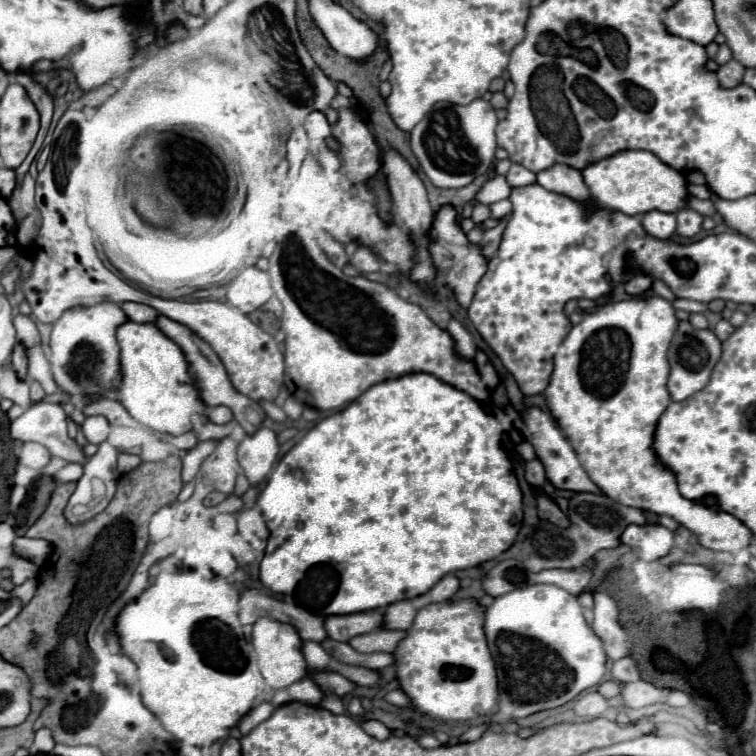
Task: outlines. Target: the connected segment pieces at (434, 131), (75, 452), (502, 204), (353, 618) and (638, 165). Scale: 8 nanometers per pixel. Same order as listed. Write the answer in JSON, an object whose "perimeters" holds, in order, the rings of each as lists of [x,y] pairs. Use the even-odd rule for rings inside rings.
{"perimeters":[[[[476,99],[470,105],[438,103],[410,131],[412,151],[436,187],[464,187],[490,169],[496,153],[496,123],[496,111],[484,99]]],[[[40,401],[30,405],[24,415],[12,421],[10,437],[18,441],[36,441],[54,457],[70,463],[86,461],[80,445],[68,437],[68,417],[60,403]]],[[[504,199],[504,201],[498,201],[498,203],[490,205],[490,217],[492,217],[492,219],[498,219],[498,221],[504,219],[504,217],[508,217],[510,211],[512,211],[510,199]]],[[[374,609],[374,611],[352,613],[342,617],[326,617],[328,637],[334,641],[350,641],[356,635],[370,633],[382,627],[382,613],[384,609]]],[[[628,149],[614,153],[614,157],[606,157],[606,161],[586,165],[586,169],[582,169],[580,173],[598,203],[626,215],[642,215],[652,209],[674,213],[686,205],[686,177],[680,171],[670,169],[650,151]]]]}

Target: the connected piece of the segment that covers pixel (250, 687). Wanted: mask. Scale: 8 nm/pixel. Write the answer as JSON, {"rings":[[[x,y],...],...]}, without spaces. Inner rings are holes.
{"rings":[[[190,569],[178,573],[160,571],[156,581],[134,601],[126,603],[116,617],[114,631],[120,639],[122,653],[138,665],[140,697],[144,705],[170,727],[170,733],[176,739],[196,747],[226,739],[228,729],[238,725],[238,721],[252,709],[258,693],[256,677],[246,675],[248,659],[240,649],[240,637],[232,631],[232,625],[236,625],[238,619],[238,599],[238,589],[222,577],[206,579]]]}

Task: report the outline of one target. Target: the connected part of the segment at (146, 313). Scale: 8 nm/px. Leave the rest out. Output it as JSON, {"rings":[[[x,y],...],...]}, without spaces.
{"rings":[[[122,303],[122,309],[124,309],[126,317],[136,323],[156,323],[156,319],[160,315],[156,309],[142,305],[142,303]]]}

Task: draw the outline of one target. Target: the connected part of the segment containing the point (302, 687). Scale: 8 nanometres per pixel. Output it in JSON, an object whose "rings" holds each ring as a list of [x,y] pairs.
{"rings":[[[304,677],[302,681],[296,681],[286,691],[288,691],[290,699],[304,701],[304,703],[312,703],[312,705],[318,705],[320,703],[320,701],[314,701],[314,681],[310,677]]]}

